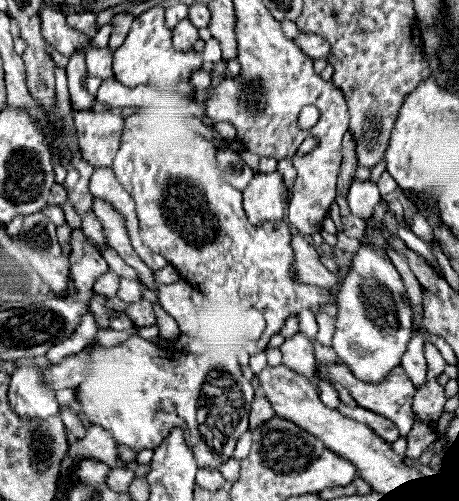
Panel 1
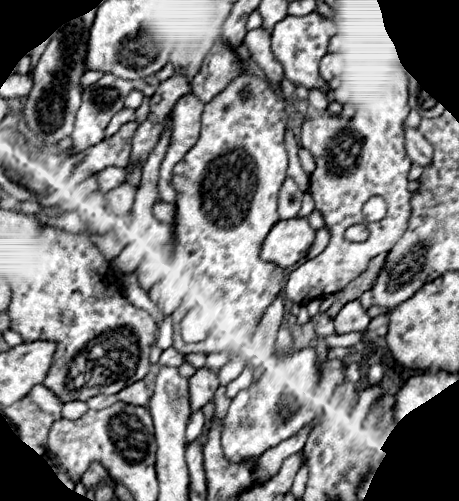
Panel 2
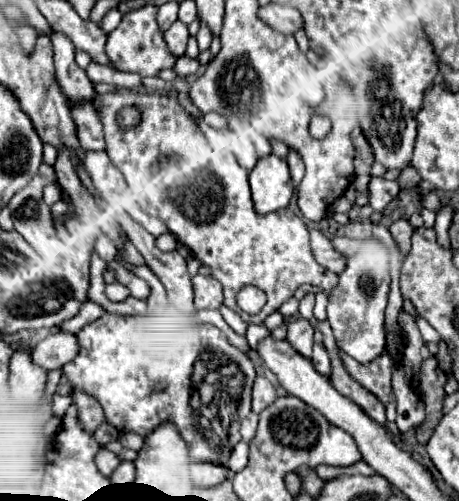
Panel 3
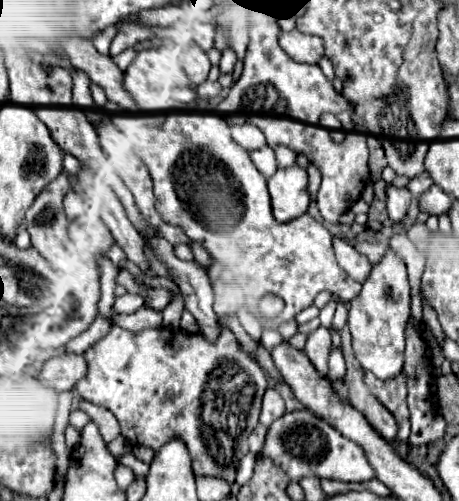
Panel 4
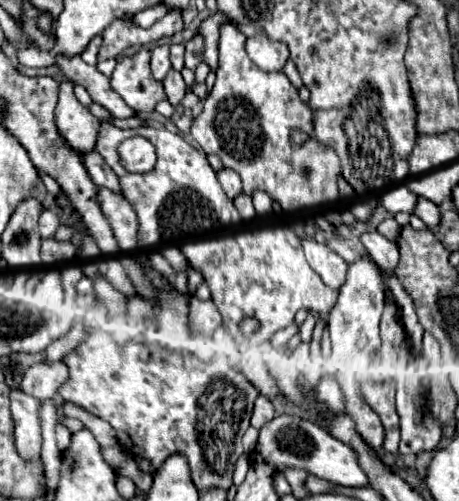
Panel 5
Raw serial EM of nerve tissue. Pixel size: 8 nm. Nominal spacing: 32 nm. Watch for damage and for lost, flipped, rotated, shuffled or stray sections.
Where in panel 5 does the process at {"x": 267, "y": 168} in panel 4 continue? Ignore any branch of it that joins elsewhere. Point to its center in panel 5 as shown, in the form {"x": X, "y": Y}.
{"x": 245, "y": 206}

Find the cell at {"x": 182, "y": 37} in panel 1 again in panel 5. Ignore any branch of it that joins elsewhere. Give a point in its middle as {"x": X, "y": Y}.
{"x": 174, "y": 85}

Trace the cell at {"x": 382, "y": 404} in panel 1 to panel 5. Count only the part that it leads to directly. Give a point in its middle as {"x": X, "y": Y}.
{"x": 382, "y": 400}

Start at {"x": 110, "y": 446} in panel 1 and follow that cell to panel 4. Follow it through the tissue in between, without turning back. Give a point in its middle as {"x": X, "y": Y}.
{"x": 108, "y": 427}

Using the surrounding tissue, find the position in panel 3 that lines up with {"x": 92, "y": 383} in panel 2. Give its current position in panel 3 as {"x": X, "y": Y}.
{"x": 228, "y": 418}

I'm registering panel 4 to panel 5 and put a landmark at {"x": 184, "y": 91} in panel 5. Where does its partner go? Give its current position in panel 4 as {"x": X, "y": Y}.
{"x": 208, "y": 77}

